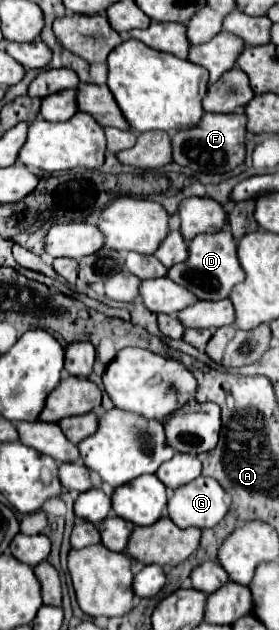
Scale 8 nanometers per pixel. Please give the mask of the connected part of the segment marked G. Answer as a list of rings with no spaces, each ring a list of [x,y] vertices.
[[[204,475],[174,489],[172,497],[168,499],[168,517],[182,529],[214,527],[226,513],[226,491],[216,479]]]

